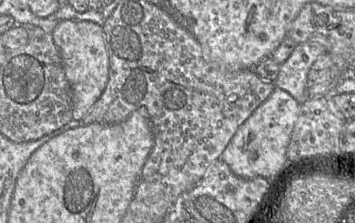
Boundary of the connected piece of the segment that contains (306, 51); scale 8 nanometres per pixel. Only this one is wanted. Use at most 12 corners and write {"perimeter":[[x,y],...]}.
{"perimeter":[[296,44],[279,65],[275,87],[299,104],[308,73],[325,48]]}

